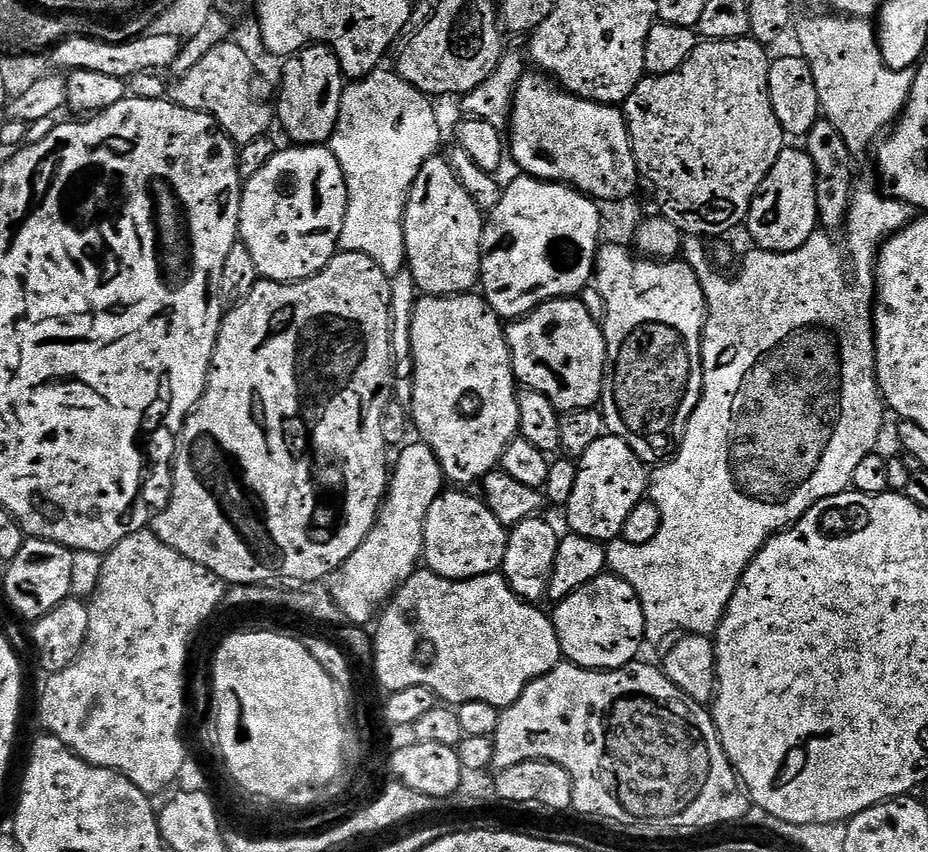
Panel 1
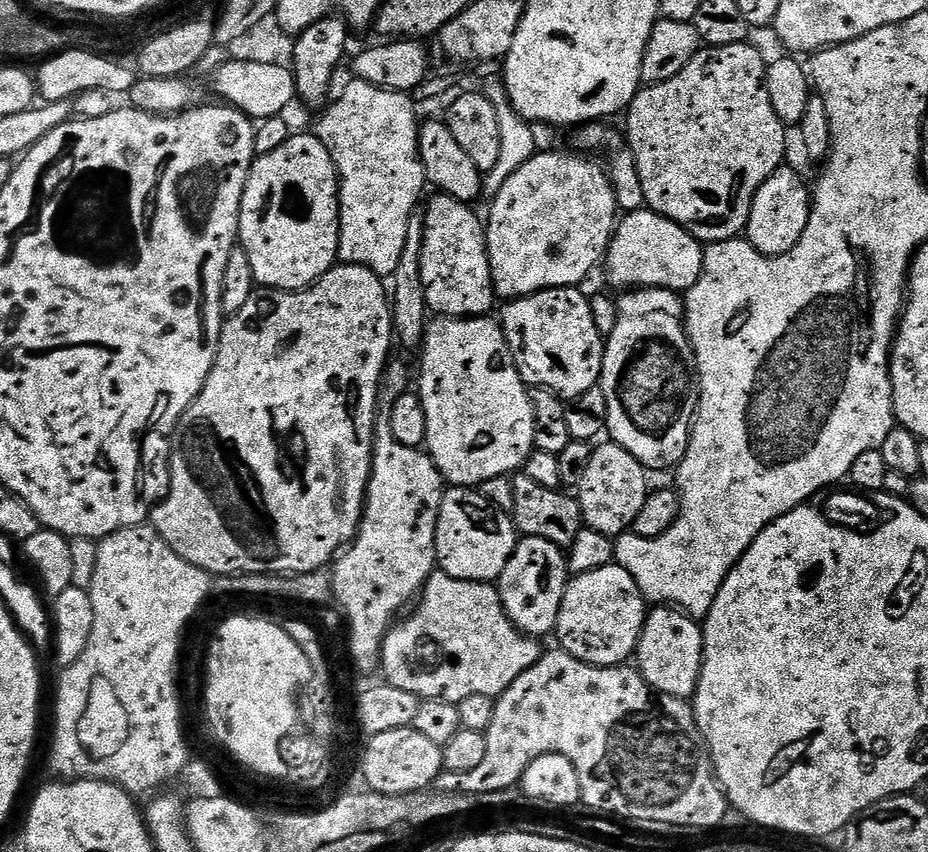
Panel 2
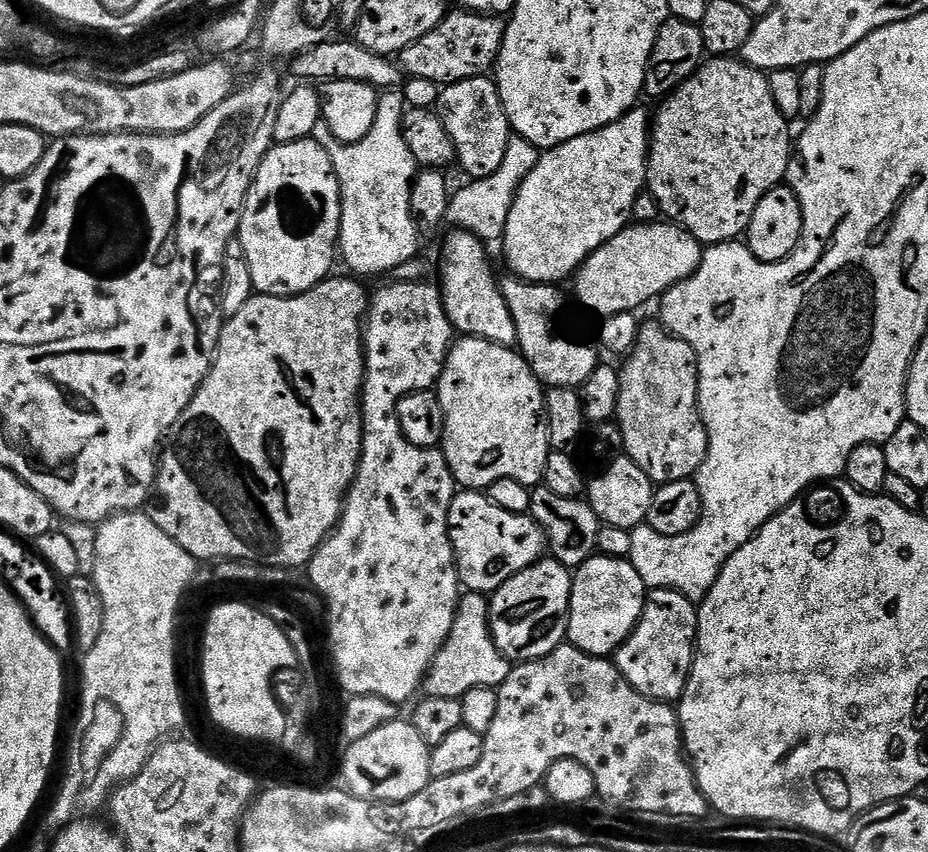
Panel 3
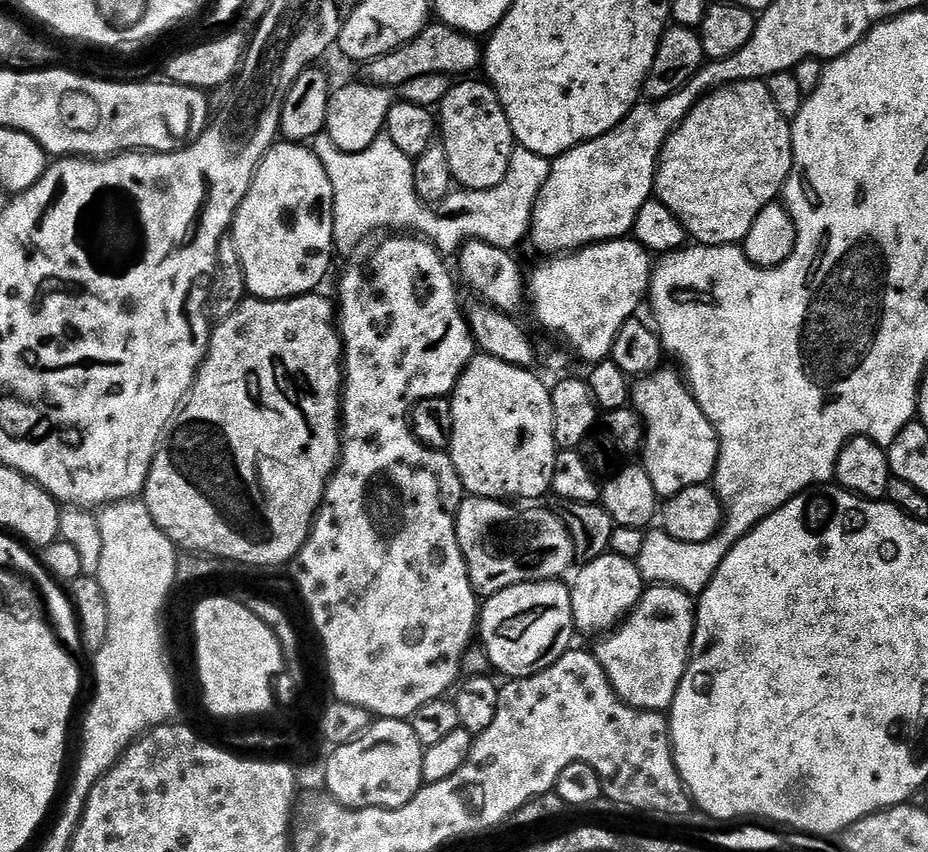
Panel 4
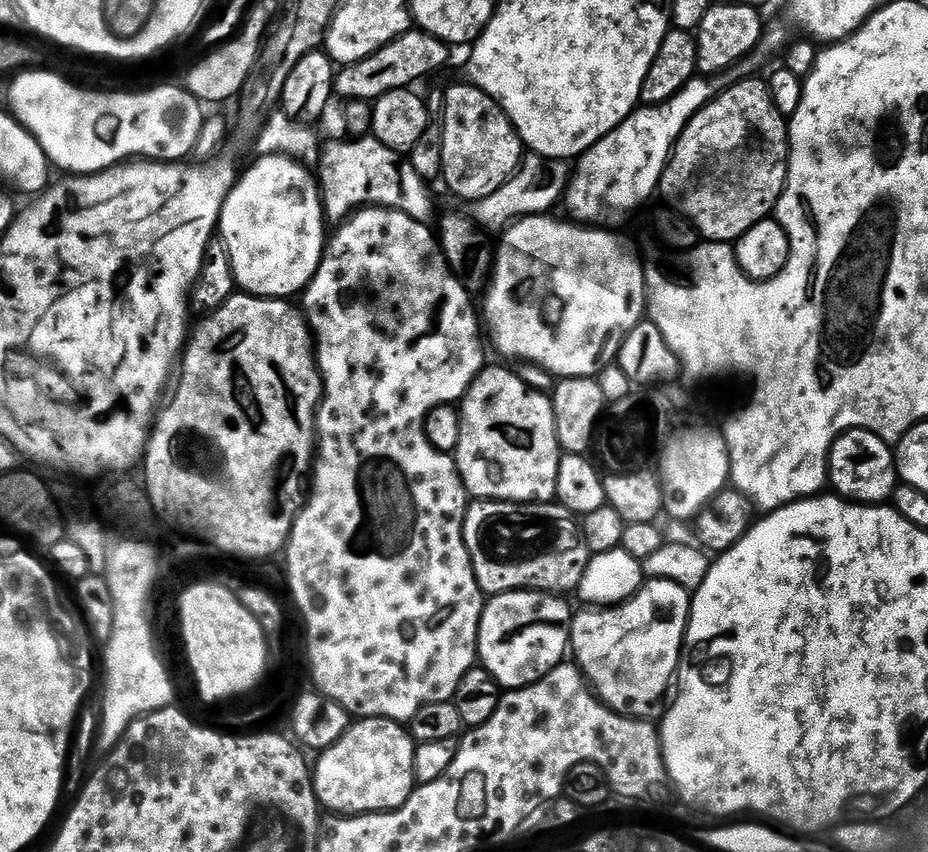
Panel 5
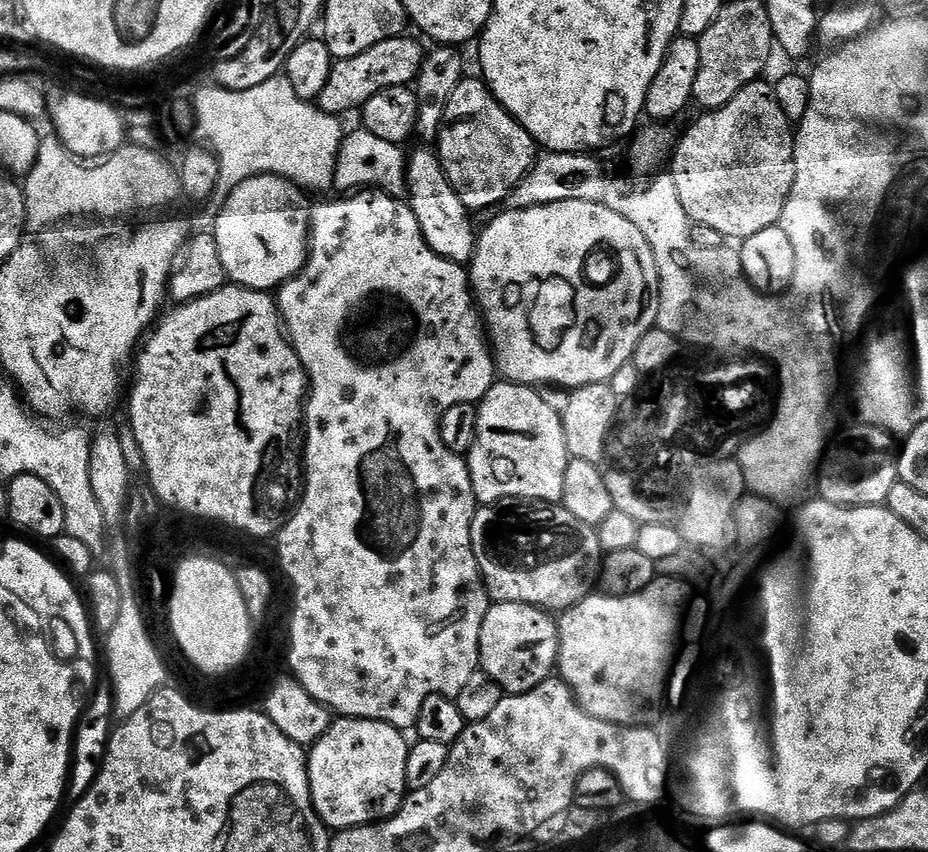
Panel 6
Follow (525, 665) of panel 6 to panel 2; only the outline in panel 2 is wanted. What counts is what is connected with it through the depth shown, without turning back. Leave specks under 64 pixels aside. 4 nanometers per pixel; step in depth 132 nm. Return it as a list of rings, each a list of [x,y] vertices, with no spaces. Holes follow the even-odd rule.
[[[520,536],[514,554],[510,562],[506,562],[506,570],[502,570],[498,581],[500,600],[516,629],[528,636],[551,637],[556,631],[558,610],[562,606],[569,579],[570,569],[565,549],[559,548],[554,542],[546,542],[546,538]]]

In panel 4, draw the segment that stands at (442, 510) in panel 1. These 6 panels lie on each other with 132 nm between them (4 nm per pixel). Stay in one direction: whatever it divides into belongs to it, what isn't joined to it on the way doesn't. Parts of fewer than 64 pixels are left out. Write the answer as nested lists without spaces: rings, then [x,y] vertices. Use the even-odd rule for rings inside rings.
[[[469,495],[460,504],[456,515],[456,533],[462,554],[466,558],[466,566],[470,574],[472,589],[476,591],[477,597],[487,598],[506,590],[510,586],[519,584],[533,584],[543,580],[560,580],[568,572],[571,564],[577,563],[574,542],[562,522],[562,518],[556,515],[551,507],[540,506],[540,516],[544,520],[524,520],[524,516],[516,516],[516,506],[503,500],[488,500],[485,496]]]

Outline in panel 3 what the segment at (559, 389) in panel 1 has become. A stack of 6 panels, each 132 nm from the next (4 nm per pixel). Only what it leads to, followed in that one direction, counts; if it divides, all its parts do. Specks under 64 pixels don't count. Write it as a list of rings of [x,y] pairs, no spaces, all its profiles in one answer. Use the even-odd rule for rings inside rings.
[[[519,278],[499,281],[500,293],[506,298],[506,306],[514,318],[518,351],[541,385],[548,388],[575,388],[594,374],[598,352],[584,340],[576,337],[574,329],[564,317],[564,296],[554,284],[529,284]]]

